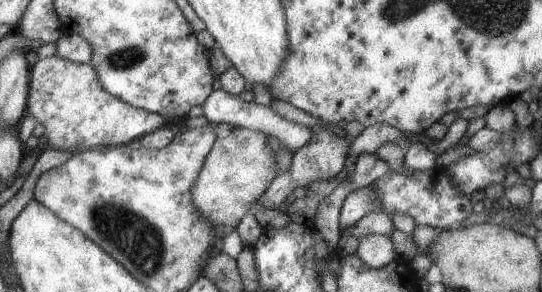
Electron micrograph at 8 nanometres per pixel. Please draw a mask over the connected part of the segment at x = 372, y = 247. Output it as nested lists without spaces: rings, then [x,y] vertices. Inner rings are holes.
[[[367,235],[361,237],[356,253],[365,264],[376,269],[398,260],[395,245],[389,235]]]

